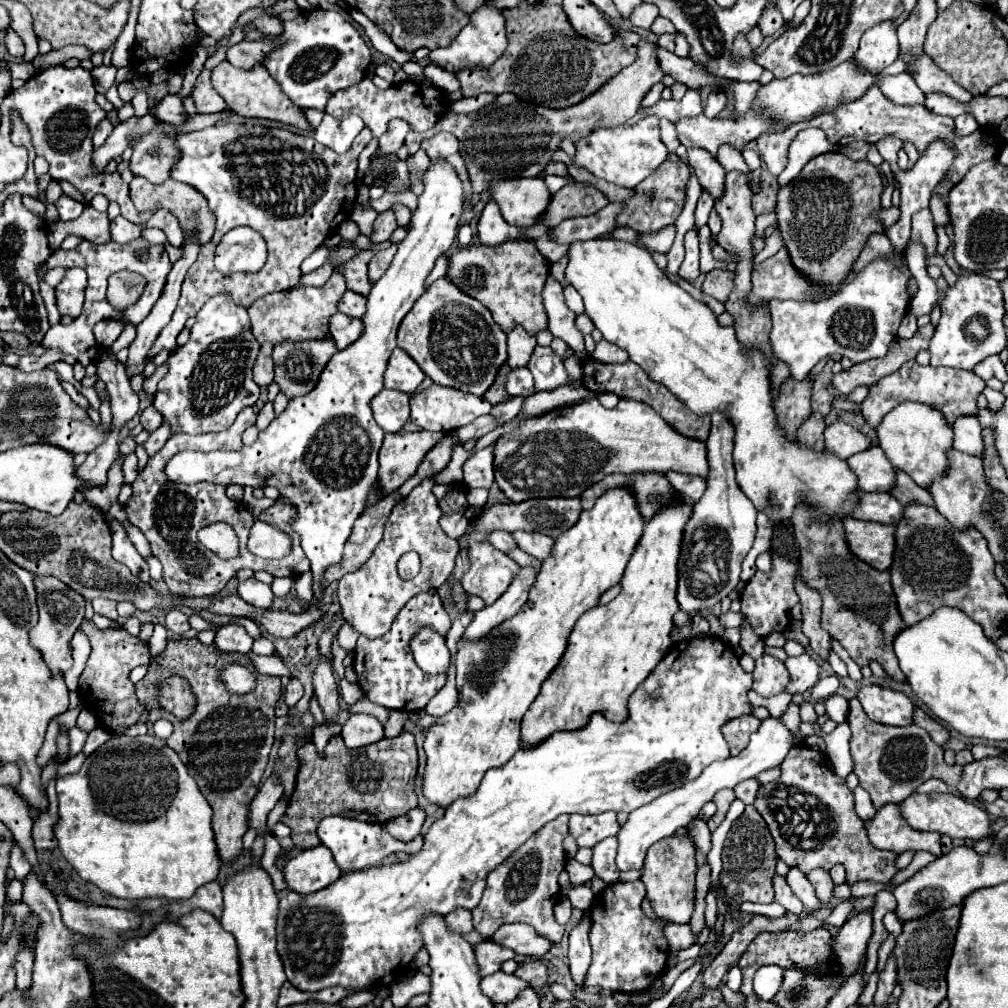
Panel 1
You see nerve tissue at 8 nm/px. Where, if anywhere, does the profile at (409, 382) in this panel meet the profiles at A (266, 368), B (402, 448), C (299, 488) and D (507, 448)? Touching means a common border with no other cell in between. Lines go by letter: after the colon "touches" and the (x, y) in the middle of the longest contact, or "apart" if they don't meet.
A: apart
B: apart
C: touches (387, 366)
D: apart

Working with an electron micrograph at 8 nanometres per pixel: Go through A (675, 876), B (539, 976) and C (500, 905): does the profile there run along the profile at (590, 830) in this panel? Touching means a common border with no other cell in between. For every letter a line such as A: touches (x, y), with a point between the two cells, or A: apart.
A: apart
B: apart
C: touches (568, 823)

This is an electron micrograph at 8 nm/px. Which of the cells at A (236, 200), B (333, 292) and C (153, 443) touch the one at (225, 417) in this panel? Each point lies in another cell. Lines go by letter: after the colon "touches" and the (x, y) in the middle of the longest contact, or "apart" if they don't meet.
A: touches (218, 294)
B: touches (250, 327)
C: touches (168, 425)

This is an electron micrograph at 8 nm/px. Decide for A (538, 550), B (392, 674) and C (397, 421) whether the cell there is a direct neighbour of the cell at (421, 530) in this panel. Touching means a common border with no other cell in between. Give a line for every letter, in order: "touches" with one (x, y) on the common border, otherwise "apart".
A: apart
B: touches (396, 615)
C: apart

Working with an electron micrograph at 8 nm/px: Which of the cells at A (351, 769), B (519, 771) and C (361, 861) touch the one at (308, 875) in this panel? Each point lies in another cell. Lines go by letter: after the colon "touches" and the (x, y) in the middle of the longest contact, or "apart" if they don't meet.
A: touches (308, 848)
B: touches (316, 890)
C: touches (332, 857)

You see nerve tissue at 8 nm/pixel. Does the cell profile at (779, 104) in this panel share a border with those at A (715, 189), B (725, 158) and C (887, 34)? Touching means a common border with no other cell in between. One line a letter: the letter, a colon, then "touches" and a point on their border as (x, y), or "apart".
A: touches (705, 150)
B: touches (727, 145)
C: touches (863, 68)

